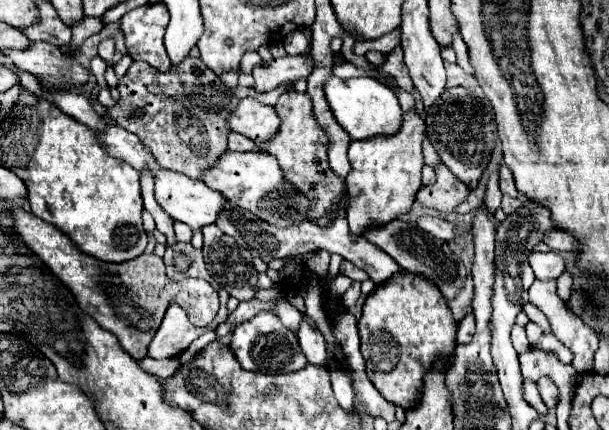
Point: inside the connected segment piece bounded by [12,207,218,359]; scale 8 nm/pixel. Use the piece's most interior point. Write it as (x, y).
(130, 299)

